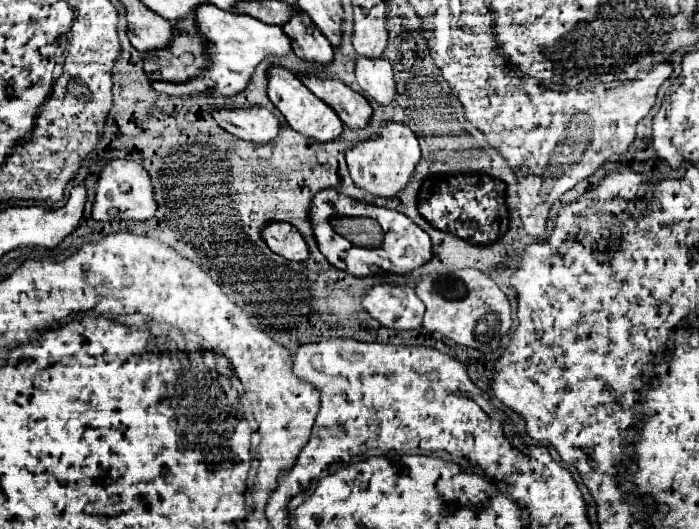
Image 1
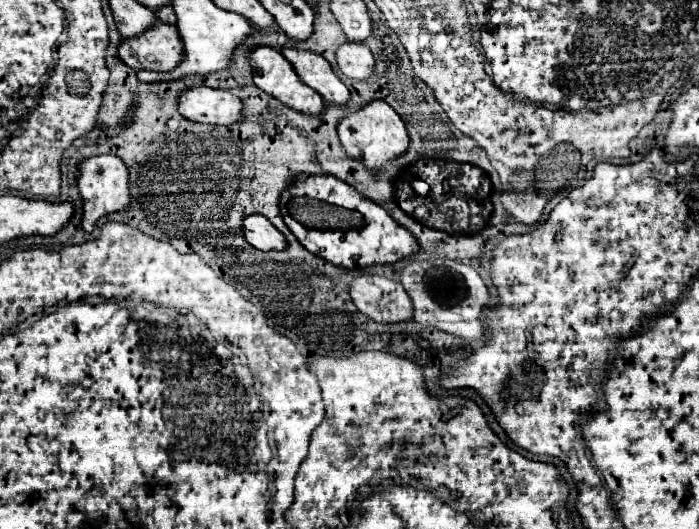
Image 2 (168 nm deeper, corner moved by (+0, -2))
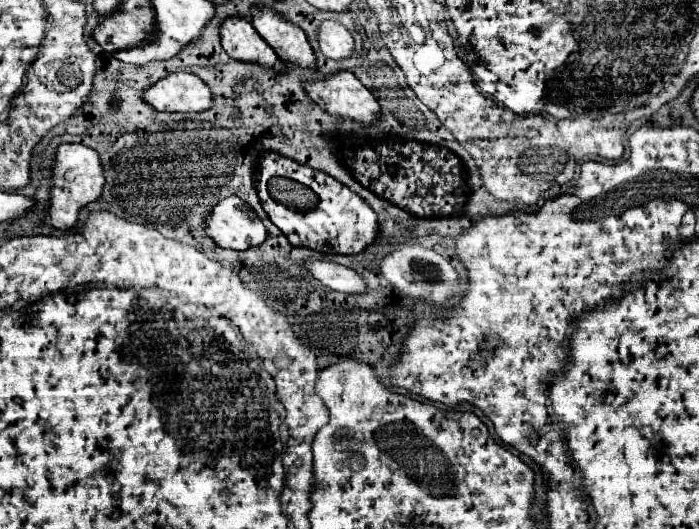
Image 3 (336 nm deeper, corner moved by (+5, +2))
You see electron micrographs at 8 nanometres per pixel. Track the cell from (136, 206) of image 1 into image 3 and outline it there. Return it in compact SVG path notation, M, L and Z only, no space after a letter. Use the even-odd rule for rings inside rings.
M62 144L56 152L56 164L54 164L52 176L54 176L54 182L52 182L50 214L46 222L60 230L74 228L78 222L80 210L102 196L106 176L104 176L104 166L100 166L100 156L96 150L82 144Z

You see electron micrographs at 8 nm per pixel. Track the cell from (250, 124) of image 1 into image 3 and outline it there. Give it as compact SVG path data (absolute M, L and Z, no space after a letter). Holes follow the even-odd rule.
M178 72L150 86L144 100L160 112L206 112L210 108L210 88L194 74Z

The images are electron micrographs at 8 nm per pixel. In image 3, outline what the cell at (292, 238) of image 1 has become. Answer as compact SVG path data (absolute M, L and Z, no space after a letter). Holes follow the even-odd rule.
M236 196L220 200L208 218L208 236L222 248L248 250L266 240L266 228L262 220L238 202Z

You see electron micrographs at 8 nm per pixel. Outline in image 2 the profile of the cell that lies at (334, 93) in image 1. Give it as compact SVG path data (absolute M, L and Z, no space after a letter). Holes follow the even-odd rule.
M281 48L281 54L293 64L297 76L315 92L319 92L327 102L345 104L349 100L349 90L333 74L331 64L321 54L297 48Z

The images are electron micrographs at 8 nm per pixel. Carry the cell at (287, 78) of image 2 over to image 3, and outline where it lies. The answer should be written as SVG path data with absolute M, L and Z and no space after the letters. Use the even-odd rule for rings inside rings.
M228 18L220 30L222 48L234 60L254 62L262 68L274 68L274 72L286 72L286 64L266 44L266 40L244 18Z

